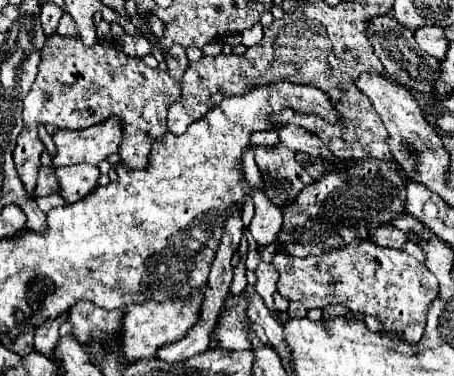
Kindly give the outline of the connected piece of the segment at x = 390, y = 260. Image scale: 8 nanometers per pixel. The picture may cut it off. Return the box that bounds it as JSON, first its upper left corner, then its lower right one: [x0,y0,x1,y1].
[272,239,438,343]

